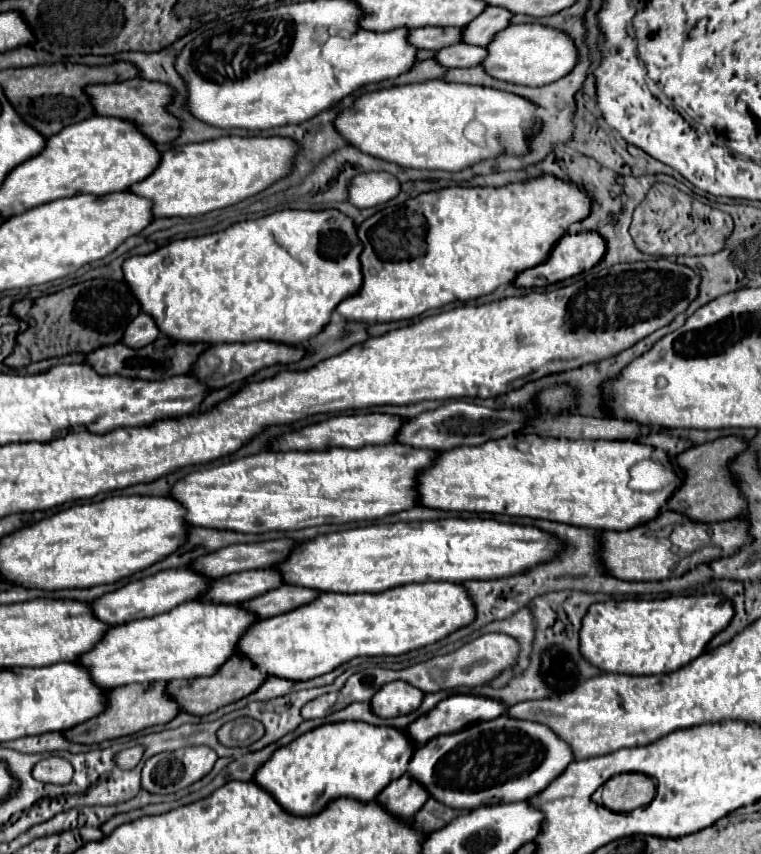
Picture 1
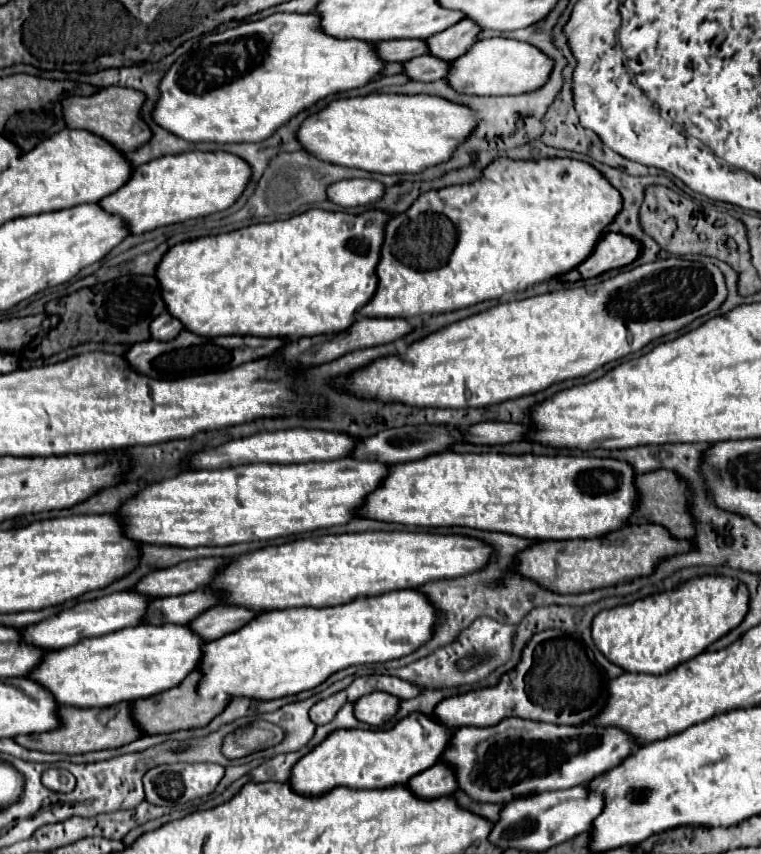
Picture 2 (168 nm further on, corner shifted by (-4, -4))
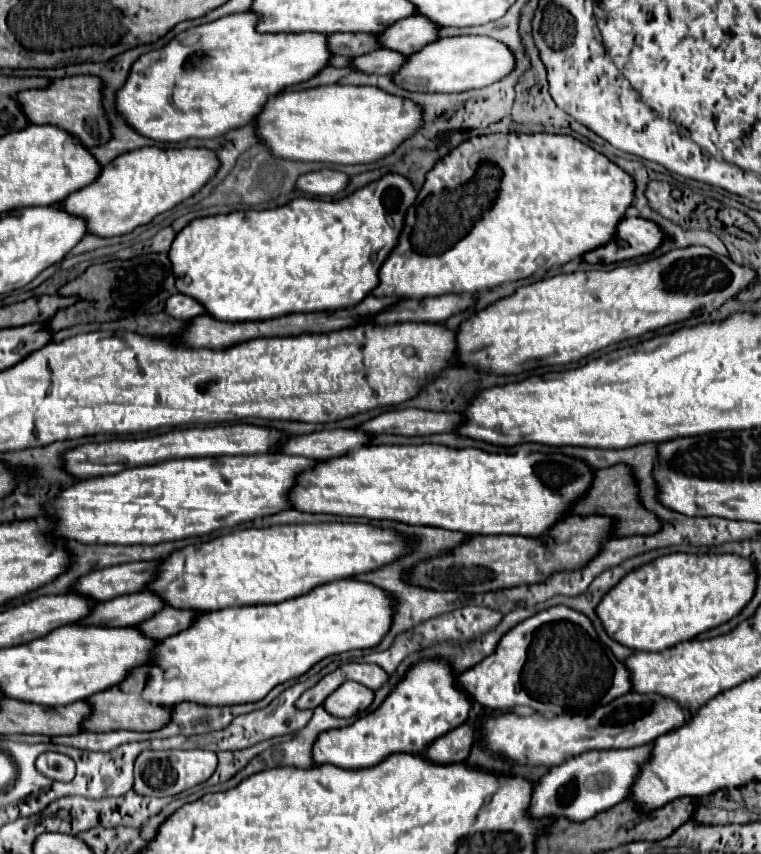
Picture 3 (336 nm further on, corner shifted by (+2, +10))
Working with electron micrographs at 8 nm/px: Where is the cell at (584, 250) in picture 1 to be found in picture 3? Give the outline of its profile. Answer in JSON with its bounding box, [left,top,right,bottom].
[595,218,663,264]

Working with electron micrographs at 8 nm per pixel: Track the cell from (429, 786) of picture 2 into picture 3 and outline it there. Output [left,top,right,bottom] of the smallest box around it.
[425,724,473,764]

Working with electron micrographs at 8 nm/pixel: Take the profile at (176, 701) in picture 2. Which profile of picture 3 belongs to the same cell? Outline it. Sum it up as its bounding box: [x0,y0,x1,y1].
[83,686,171,732]

